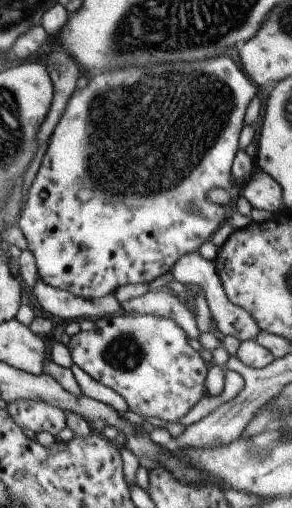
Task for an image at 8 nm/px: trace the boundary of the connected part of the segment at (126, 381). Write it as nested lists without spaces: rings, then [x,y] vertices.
[[[120,313],[110,318],[93,322],[93,329],[78,330],[69,337],[66,345],[71,360],[94,381],[110,387],[124,399],[130,411],[144,417],[156,417],[160,421],[172,422],[190,413],[189,409],[198,403],[206,393],[204,377],[208,364],[186,343],[183,331],[170,318],[150,314]]]

